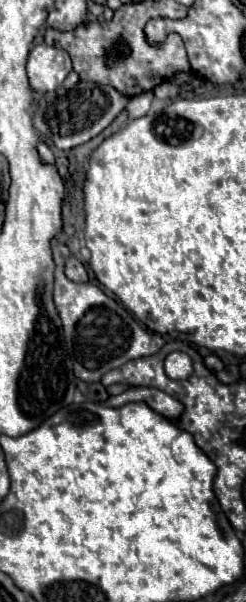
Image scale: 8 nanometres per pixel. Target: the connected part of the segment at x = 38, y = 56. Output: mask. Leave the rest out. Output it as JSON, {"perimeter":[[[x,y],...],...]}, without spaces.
{"perimeter":[[[45,43],[35,45],[27,61],[27,77],[33,91],[55,91],[71,73],[71,57],[67,51],[49,47]]]}

